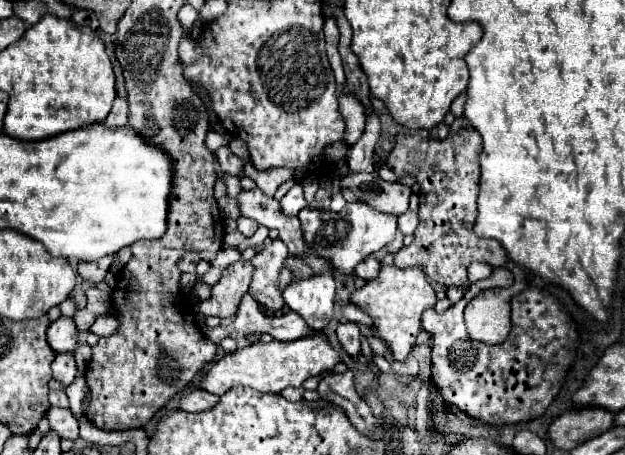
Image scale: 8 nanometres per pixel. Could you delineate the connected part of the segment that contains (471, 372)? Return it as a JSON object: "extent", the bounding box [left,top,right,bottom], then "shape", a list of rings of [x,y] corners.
{"extent":[422,268,578,424],"shape":[[[500,268],[486,280],[470,286],[464,298],[444,314],[428,308],[422,314],[424,330],[432,340],[432,380],[440,388],[444,400],[488,424],[520,424],[544,414],[550,402],[558,396],[574,356],[578,350],[578,334],[562,310],[560,300],[542,288],[526,288],[512,296],[512,328],[502,344],[490,346],[468,336],[464,324],[464,308],[478,294],[500,286]]]}

